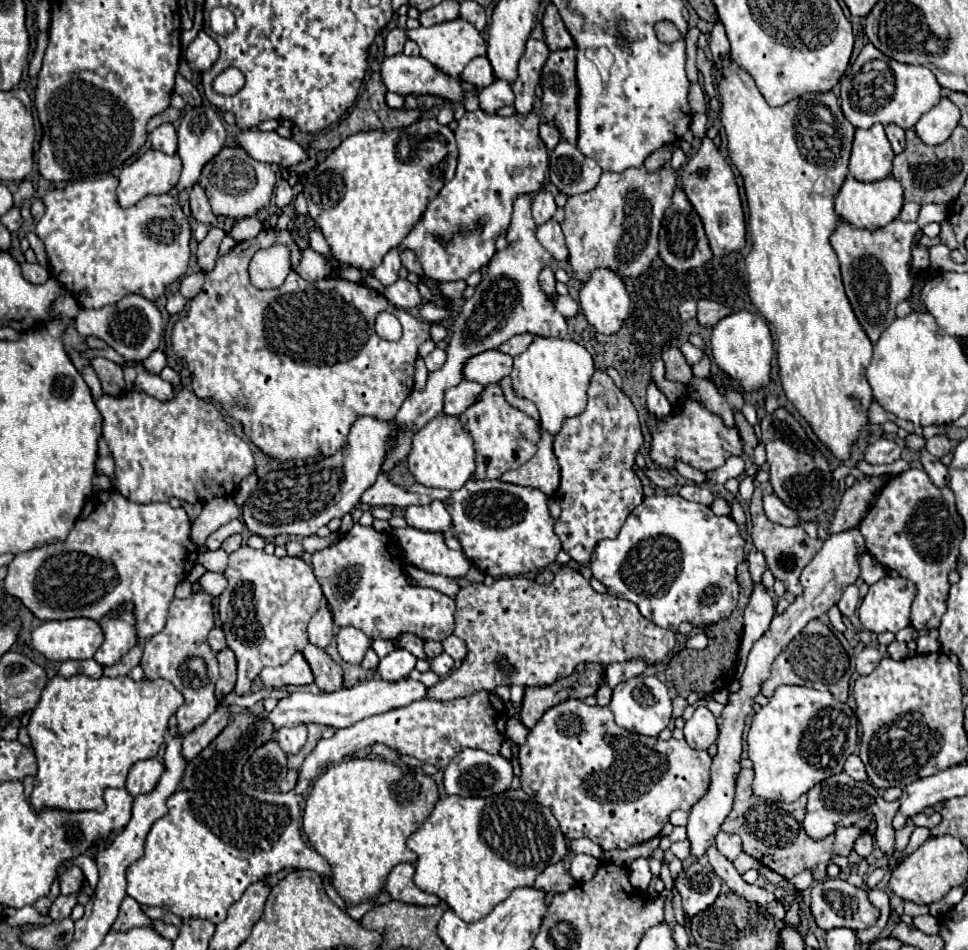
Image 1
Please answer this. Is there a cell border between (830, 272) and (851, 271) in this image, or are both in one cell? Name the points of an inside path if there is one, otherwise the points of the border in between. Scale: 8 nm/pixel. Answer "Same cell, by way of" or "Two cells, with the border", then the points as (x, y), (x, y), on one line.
Two cells, with the border (840, 220), (836, 231), (830, 238), (830, 242), (839, 258), (846, 296), (850, 301), (860, 326), (864, 329), (873, 345)

